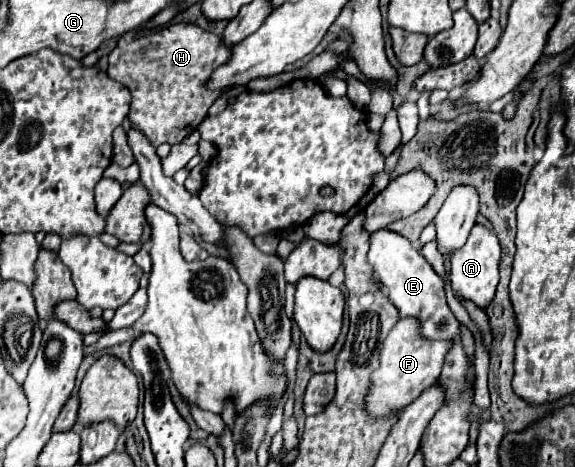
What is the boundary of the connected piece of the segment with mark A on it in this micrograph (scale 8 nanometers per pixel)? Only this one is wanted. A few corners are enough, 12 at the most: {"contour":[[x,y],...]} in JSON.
{"contour":[[477,223],[451,257],[455,295],[479,307],[495,295],[501,245]]}

